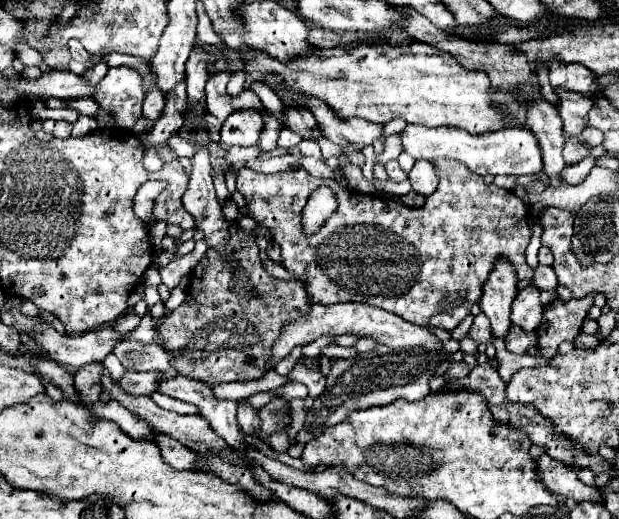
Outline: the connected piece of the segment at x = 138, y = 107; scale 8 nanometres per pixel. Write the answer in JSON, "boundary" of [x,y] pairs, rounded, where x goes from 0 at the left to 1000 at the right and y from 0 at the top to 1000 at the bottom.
{"boundary":[[[210,129],[174,133],[171,148],[155,164],[149,191],[162,210],[181,218],[192,249],[215,254],[216,237],[229,225],[229,152]]]}

